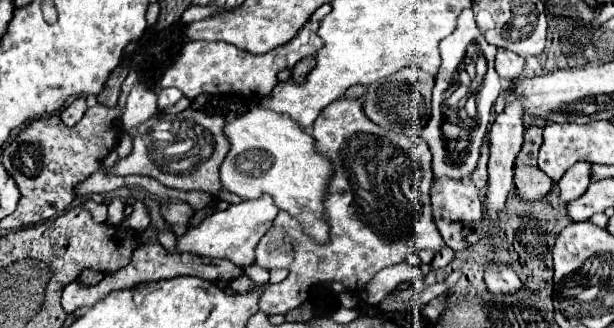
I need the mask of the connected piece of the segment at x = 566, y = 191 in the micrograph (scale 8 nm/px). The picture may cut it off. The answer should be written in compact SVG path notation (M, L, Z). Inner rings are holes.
M580 161L576 165L572 165L564 177L558 181L560 187L560 197L564 201L572 201L578 199L580 195L584 195L584 191L588 189L592 181L592 163L588 161Z

